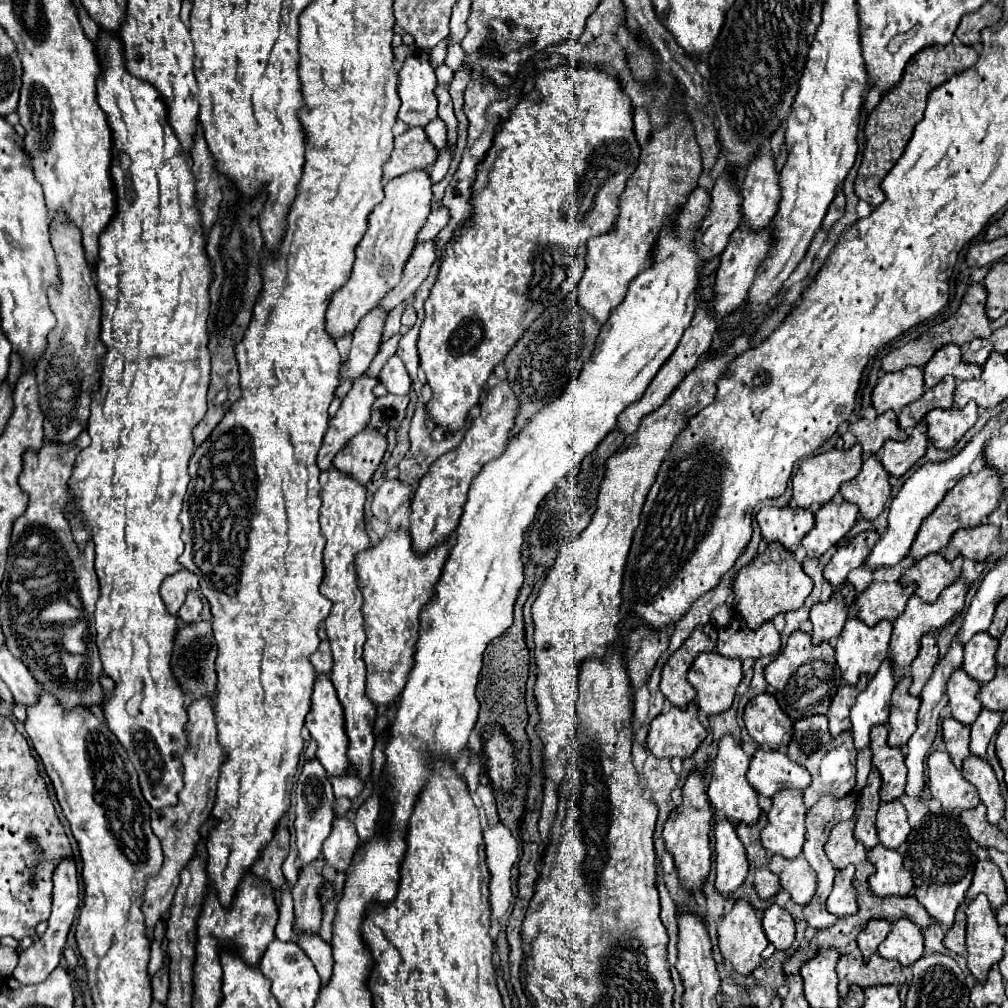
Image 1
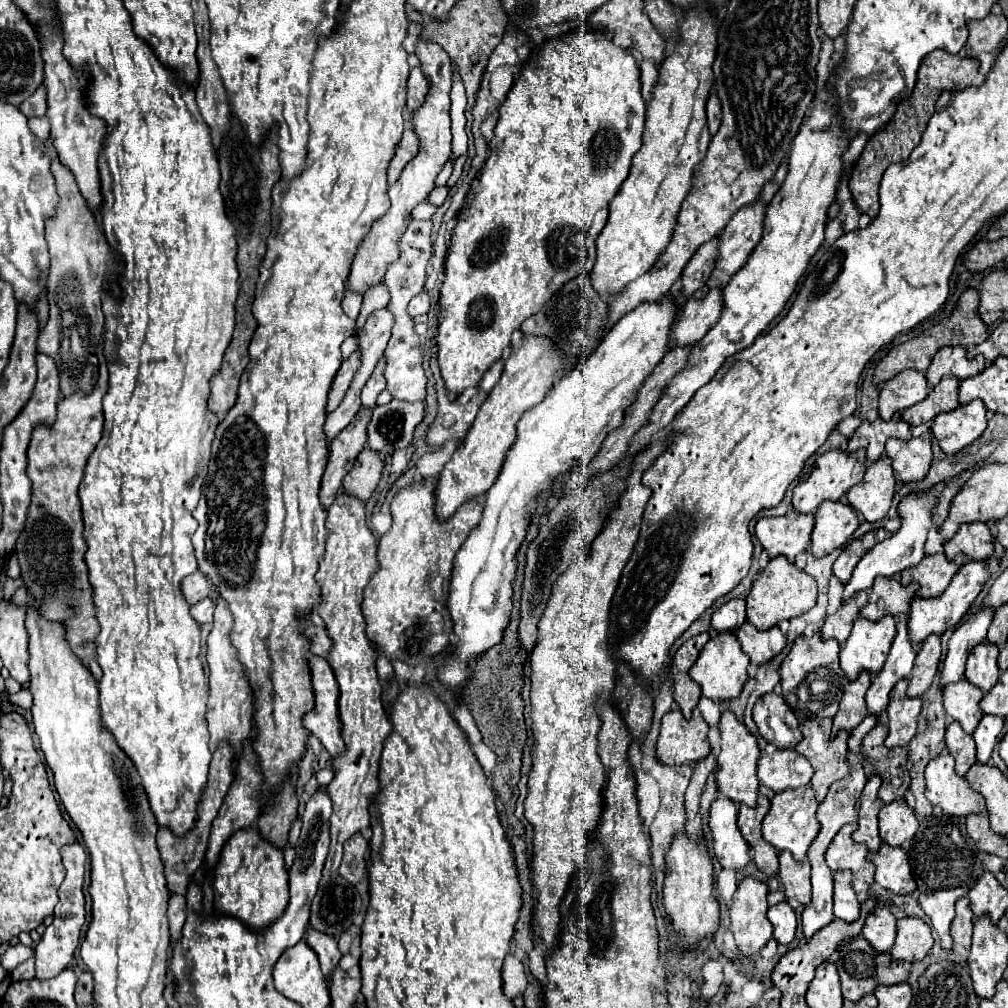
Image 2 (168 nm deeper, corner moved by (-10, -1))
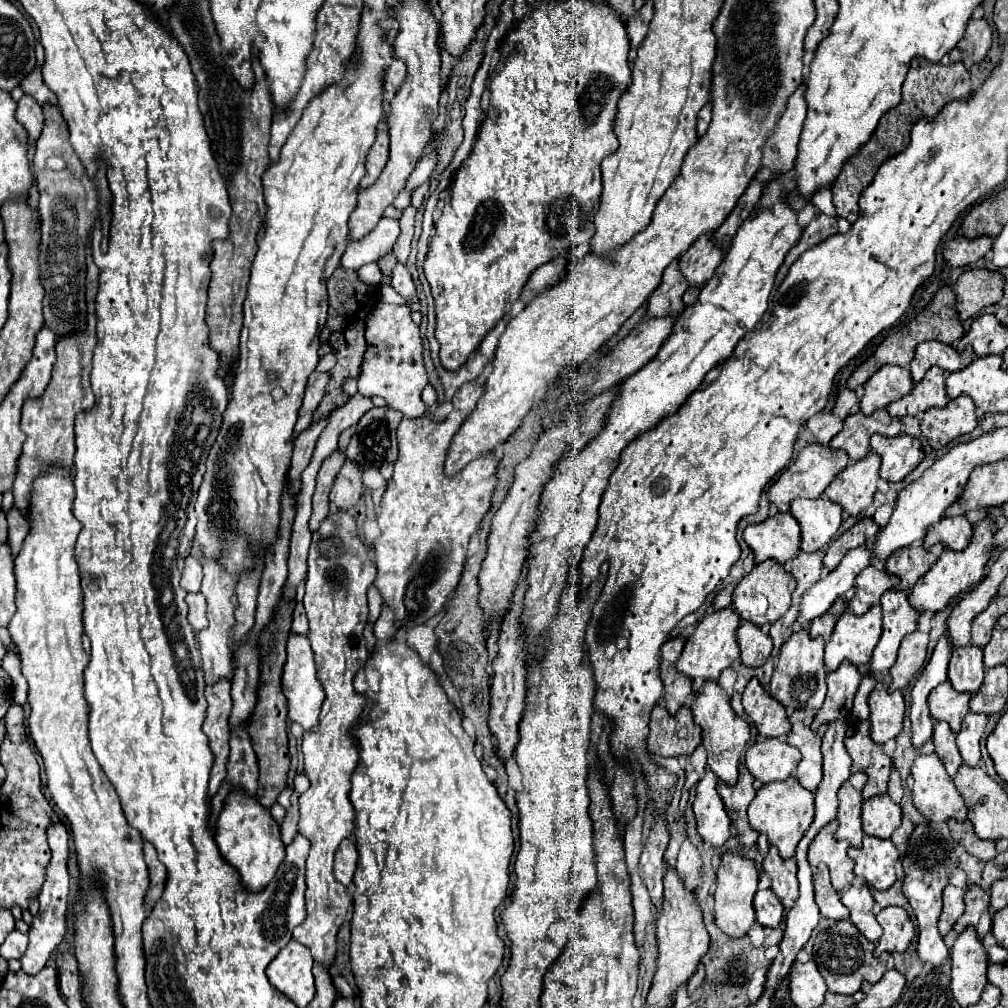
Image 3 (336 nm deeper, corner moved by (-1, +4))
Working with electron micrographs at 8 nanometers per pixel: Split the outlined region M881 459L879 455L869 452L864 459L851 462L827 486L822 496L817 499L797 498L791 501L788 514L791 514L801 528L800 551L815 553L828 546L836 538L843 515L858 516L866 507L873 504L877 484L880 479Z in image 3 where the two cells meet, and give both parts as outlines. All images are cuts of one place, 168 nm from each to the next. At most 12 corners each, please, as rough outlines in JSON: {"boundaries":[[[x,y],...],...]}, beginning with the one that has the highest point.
{"boundaries":[[[869,452],[851,462],[823,496],[845,515],[873,504],[881,459]],[[822,495],[793,499],[800,551],[836,538],[844,510]]]}

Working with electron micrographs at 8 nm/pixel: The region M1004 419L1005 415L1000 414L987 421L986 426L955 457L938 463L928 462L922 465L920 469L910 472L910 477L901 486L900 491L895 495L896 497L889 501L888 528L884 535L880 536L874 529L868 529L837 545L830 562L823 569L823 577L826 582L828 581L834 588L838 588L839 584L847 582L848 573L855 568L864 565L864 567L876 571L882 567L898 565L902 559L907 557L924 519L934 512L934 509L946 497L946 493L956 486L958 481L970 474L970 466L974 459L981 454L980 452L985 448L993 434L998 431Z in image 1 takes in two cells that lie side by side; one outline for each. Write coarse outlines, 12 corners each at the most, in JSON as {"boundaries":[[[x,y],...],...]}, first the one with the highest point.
{"boundaries":[[[986,426],[955,457],[910,472],[889,501],[888,528],[863,564],[909,555],[924,519],[998,431]],[[868,529],[835,547],[823,577],[834,588],[880,539]]]}

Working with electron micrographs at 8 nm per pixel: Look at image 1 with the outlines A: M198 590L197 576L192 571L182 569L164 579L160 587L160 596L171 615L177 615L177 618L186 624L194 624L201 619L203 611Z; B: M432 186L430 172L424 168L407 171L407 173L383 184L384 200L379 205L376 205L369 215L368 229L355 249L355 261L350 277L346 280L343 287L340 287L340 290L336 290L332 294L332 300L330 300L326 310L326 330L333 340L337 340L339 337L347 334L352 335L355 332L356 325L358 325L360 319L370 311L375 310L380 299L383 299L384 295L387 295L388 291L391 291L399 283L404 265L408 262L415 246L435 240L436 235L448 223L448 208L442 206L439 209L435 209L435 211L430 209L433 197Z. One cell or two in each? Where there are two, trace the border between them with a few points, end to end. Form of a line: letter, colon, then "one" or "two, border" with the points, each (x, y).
A: two, border (197, 591), (192, 589), (186, 594), (185, 599), (177, 610), (177, 614)
B: two, border (431, 211), (416, 235), (415, 245)

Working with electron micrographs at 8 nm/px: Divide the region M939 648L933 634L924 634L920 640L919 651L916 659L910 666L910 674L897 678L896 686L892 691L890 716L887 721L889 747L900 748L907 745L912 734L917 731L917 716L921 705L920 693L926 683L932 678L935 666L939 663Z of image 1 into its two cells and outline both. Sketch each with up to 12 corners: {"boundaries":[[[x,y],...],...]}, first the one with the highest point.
{"boundaries":[[[935,635],[921,637],[908,694],[919,696],[939,663]],[[912,676],[897,678],[887,721],[889,747],[907,745],[917,731],[920,696]]]}

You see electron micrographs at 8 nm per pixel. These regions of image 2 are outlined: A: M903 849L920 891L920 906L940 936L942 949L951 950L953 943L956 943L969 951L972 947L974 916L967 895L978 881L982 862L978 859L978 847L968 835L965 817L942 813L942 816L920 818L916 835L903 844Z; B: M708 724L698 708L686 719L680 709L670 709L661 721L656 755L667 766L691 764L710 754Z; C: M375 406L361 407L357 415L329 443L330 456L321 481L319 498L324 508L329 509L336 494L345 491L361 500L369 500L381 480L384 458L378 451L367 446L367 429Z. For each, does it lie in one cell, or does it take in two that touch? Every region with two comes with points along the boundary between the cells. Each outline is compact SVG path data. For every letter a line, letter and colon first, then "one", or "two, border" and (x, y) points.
A: two, border (966, 897), (962, 896), (954, 904), (955, 916), (949, 928), (954, 942)
B: one
C: two, border (366, 446), (357, 454), (353, 464), (343, 476), (341, 481), (342, 489)

